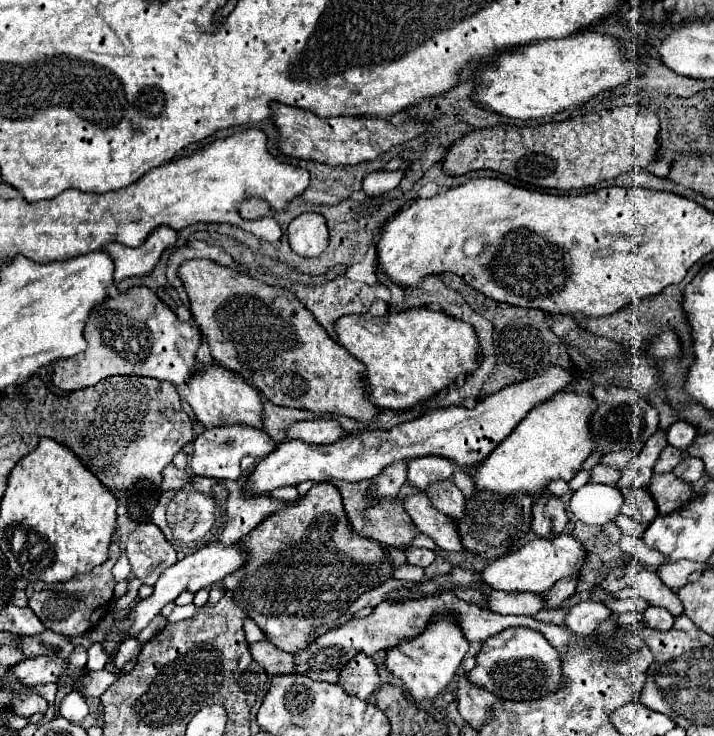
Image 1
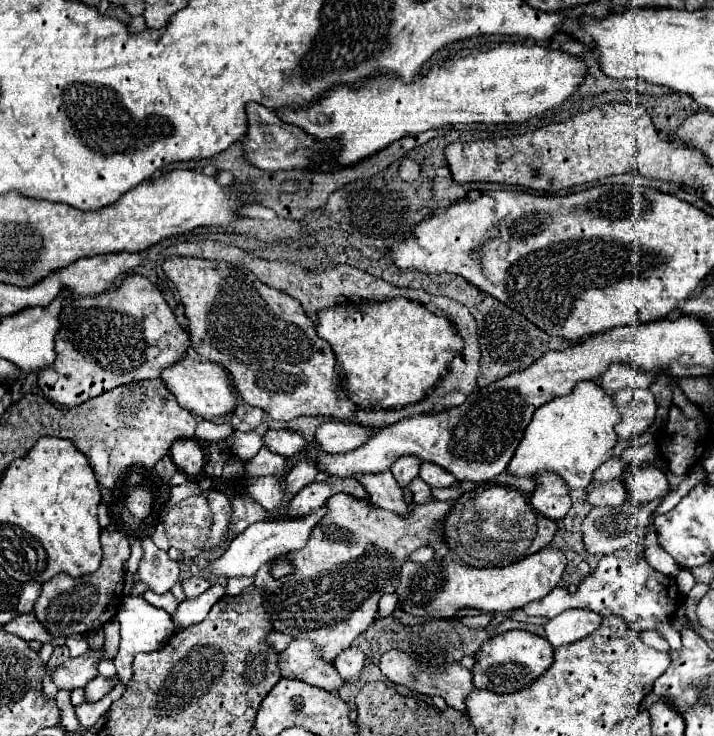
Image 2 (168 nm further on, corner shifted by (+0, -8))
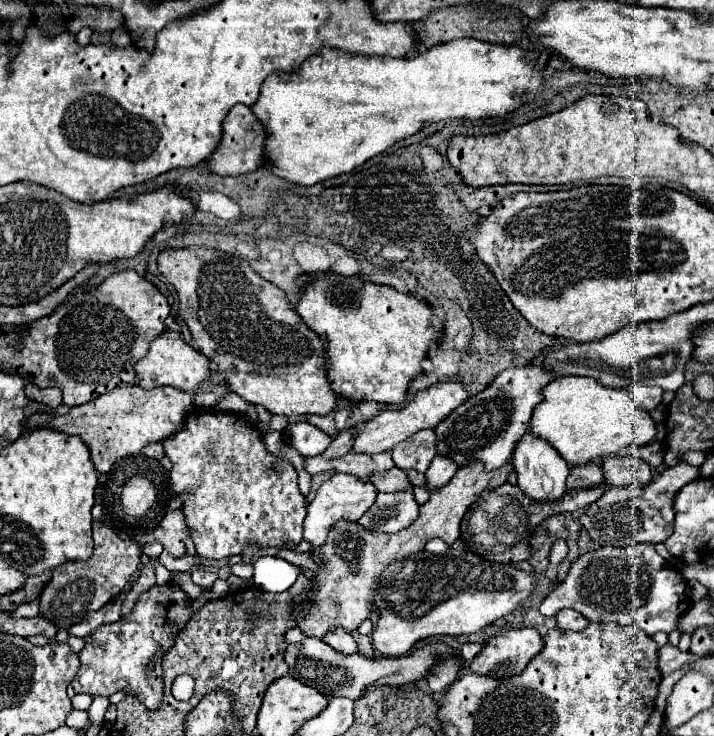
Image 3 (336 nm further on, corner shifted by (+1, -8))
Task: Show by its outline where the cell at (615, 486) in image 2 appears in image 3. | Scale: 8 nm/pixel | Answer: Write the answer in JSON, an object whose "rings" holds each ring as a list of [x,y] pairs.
{"rings":[[[591,463],[591,465],[583,465],[583,469],[571,469],[569,477],[567,477],[567,489],[593,489],[593,487],[601,487],[605,483],[603,471],[599,465]]]}

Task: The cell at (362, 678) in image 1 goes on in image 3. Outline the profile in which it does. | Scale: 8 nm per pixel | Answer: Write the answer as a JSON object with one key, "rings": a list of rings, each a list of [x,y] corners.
{"rings":[[[335,629],[335,631],[327,633],[327,637],[323,637],[323,641],[325,641],[327,645],[331,645],[331,647],[333,647],[335,651],[339,651],[339,653],[345,653],[345,655],[357,653],[357,643],[355,643],[355,639],[353,639],[349,633],[345,633],[343,629]]]}

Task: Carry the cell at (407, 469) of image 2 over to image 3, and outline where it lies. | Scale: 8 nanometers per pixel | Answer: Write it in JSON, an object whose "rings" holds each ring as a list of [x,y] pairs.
{"rings":[[[423,429],[393,447],[393,461],[399,469],[415,469],[425,473],[435,457],[435,431]]]}

